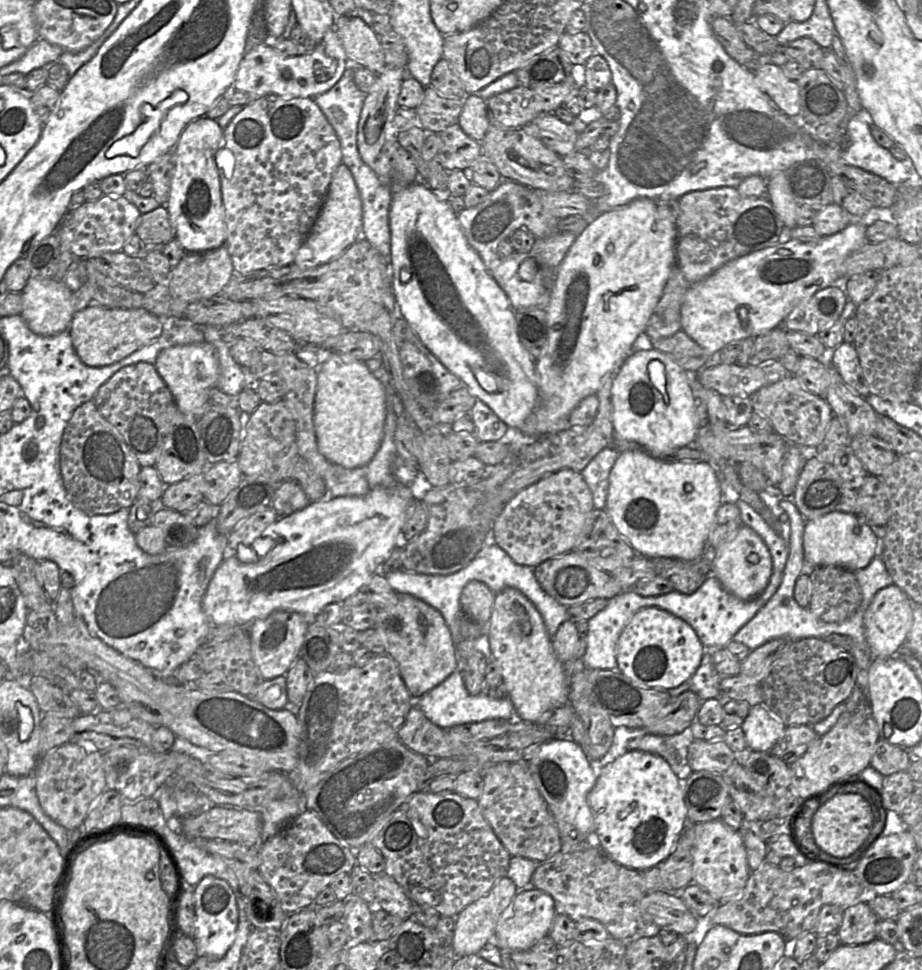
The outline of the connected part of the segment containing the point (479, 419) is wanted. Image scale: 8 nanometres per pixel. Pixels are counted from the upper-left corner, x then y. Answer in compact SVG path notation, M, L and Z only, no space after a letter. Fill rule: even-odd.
M476 400L469 412L474 424L473 435L479 442L500 440L507 432L508 426L480 400Z

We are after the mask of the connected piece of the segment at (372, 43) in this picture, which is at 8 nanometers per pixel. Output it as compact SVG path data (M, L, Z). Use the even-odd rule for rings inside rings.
M336 15L335 31L353 67L369 68L378 76L384 72L385 58L378 35L360 17Z

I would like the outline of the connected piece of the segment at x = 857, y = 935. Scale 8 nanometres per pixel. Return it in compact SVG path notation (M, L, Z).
M865 902L844 908L843 920L837 930L841 944L859 945L873 941L880 921Z

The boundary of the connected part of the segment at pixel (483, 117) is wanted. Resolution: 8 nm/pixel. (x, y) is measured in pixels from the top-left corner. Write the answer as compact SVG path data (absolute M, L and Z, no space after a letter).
M466 95L458 125L469 137L481 142L491 125L486 101L476 95Z

